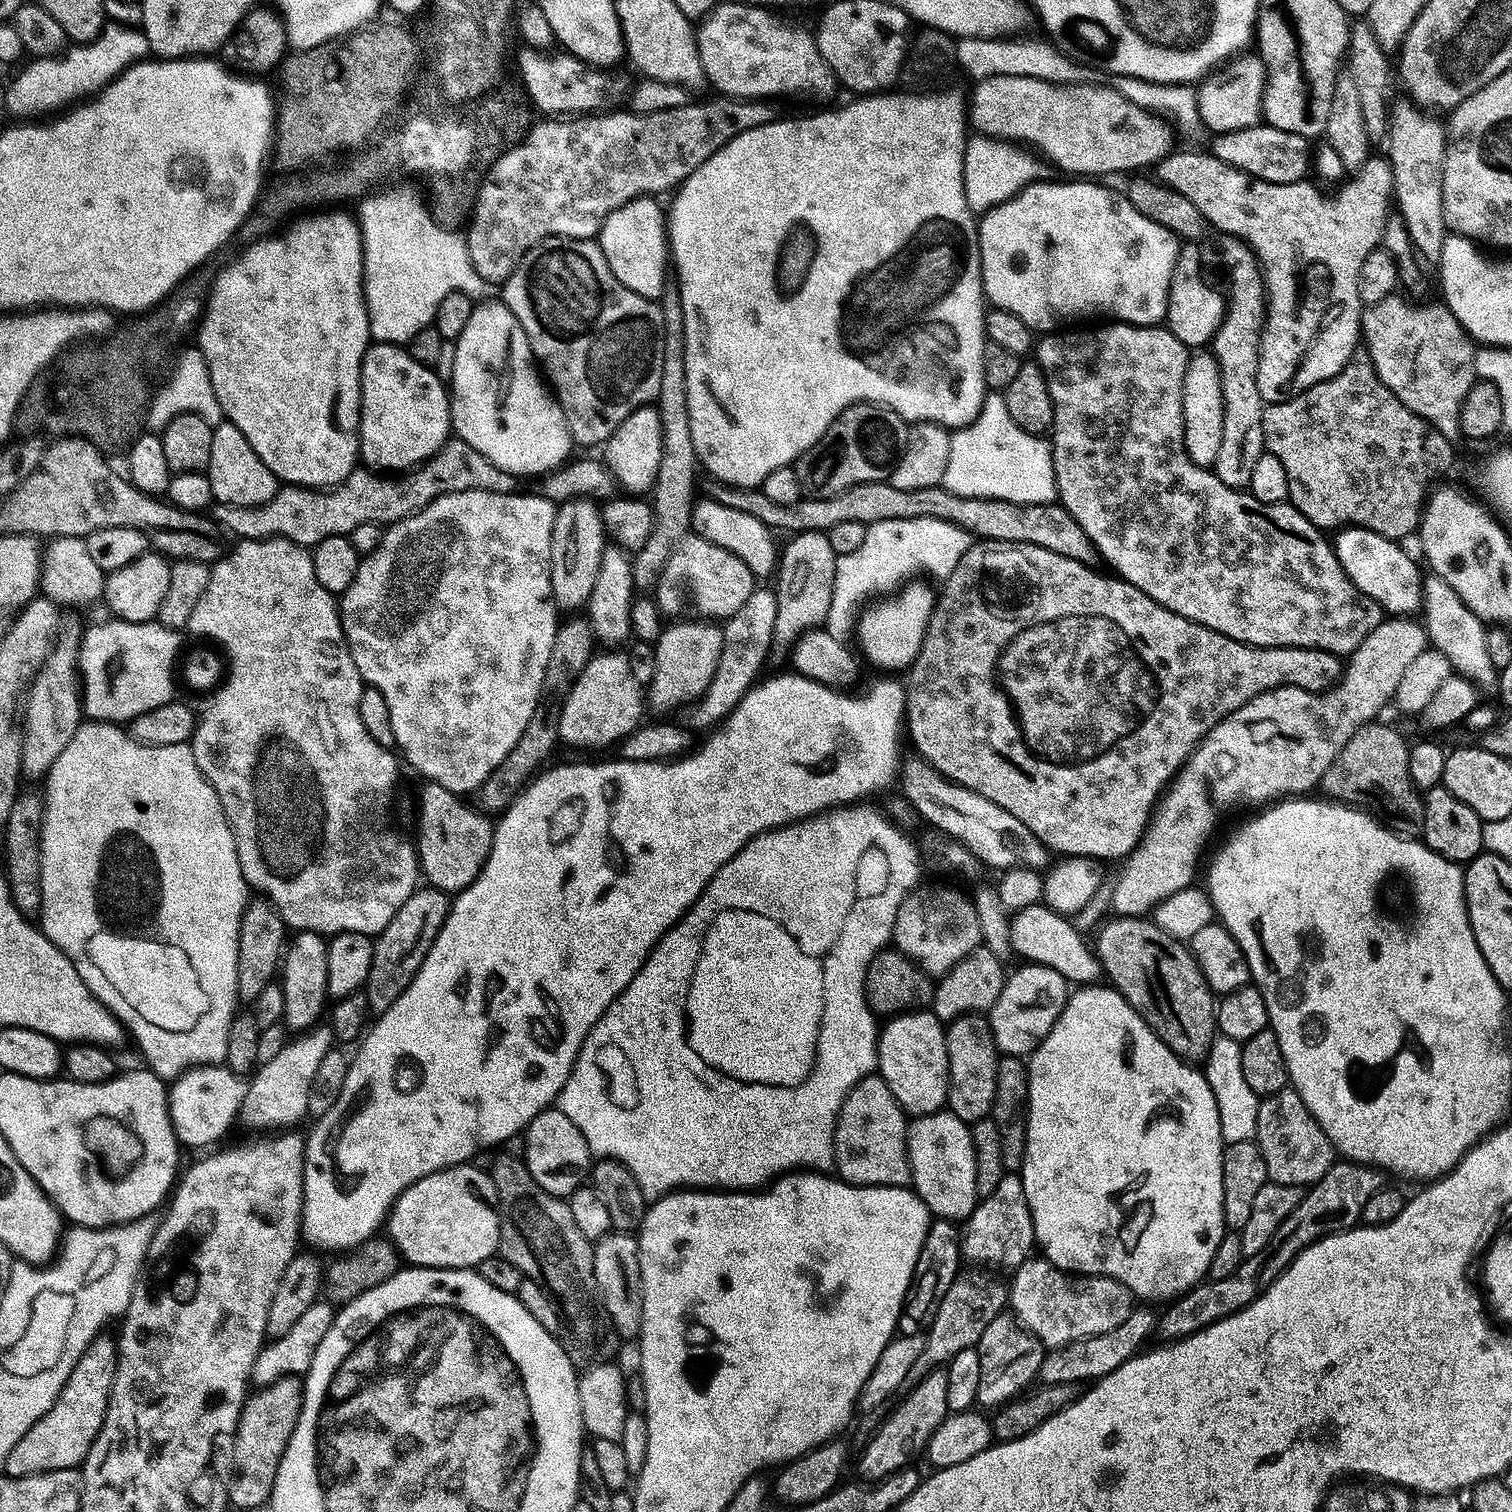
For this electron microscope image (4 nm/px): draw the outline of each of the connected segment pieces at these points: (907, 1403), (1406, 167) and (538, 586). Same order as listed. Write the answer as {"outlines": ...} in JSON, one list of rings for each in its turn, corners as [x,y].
{"outlines":[[[[937,1370],[919,1381],[916,1389],[889,1414],[884,1425],[872,1436],[872,1441],[864,1448],[860,1456],[860,1472],[868,1482],[879,1482],[889,1479],[892,1475],[911,1468],[928,1450],[928,1443],[935,1431],[947,1422],[950,1417],[947,1394],[950,1390],[950,1378],[947,1371]]],[[[1406,102],[1395,103],[1390,114],[1388,158],[1395,174],[1394,198],[1399,215],[1409,228],[1415,251],[1424,262],[1426,260],[1436,266],[1440,263],[1442,246],[1448,237],[1444,216],[1447,131],[1426,117],[1429,115],[1421,109]]],[[[454,493],[438,498],[416,515],[391,525],[385,531],[381,544],[361,559],[360,569],[350,590],[344,592],[338,604],[340,620],[344,623],[344,635],[348,637],[352,657],[355,658],[361,673],[367,674],[367,683],[385,696],[392,715],[396,748],[404,751],[409,766],[414,771],[421,772],[425,781],[442,786],[461,798],[467,797],[467,792],[479,792],[491,775],[506,761],[507,755],[518,746],[526,728],[532,726],[537,719],[535,716],[540,708],[540,695],[545,695],[546,692],[544,680],[547,678],[551,651],[554,650],[556,634],[562,625],[561,618],[556,617],[558,607],[551,584],[551,542],[554,538],[558,508],[539,494],[524,495]]]]}

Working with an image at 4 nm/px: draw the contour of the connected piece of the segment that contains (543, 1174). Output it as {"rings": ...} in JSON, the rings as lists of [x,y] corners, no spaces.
{"rings":[[[559,1108],[544,1111],[528,1125],[525,1138],[528,1148],[524,1156],[528,1172],[547,1193],[560,1199],[569,1199],[585,1185],[592,1168],[592,1151],[589,1150],[585,1135],[563,1111]]]}

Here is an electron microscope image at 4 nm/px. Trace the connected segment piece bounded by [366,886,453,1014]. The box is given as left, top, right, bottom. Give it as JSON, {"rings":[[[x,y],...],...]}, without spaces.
{"rings":[[[424,886],[411,893],[408,901],[387,921],[388,928],[386,924],[375,941],[374,966],[366,985],[368,1006],[373,1013],[383,1014],[390,1010],[390,1006],[394,1006],[394,1002],[406,994],[418,970],[422,970],[446,918],[452,912],[452,905],[449,893]]]}

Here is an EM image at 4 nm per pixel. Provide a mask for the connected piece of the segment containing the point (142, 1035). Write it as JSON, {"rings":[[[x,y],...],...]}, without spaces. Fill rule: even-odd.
{"rings":[[[84,722],[81,725],[84,732],[78,730],[74,740],[70,742],[66,750],[59,755],[58,760],[54,762],[46,775],[48,782],[48,792],[46,791],[46,803],[44,806],[44,829],[40,831],[40,906],[38,913],[39,923],[42,925],[42,931],[48,937],[66,958],[70,958],[72,965],[78,970],[80,977],[86,982],[86,986],[92,991],[102,1003],[108,1007],[124,1026],[125,1033],[140,1047],[140,1052],[144,1055],[147,1067],[156,1076],[165,1082],[175,1082],[180,1076],[183,1076],[193,1066],[201,1065],[223,1065],[228,1058],[228,1043],[230,1042],[230,1026],[238,1015],[236,1003],[242,1000],[240,994],[240,931],[244,921],[244,912],[248,909],[250,895],[248,896],[248,880],[244,877],[244,868],[240,865],[240,848],[236,845],[236,836],[232,833],[232,828],[228,825],[229,813],[220,803],[218,794],[212,789],[212,783],[202,774],[202,770],[197,766],[196,759],[192,753],[191,747],[179,744],[178,746],[166,746],[165,748],[151,748],[149,744],[140,744],[133,740],[131,735],[119,724],[105,724],[103,722]],[[80,798],[80,832],[66,832],[70,828],[70,822],[74,822],[74,808]]]}

